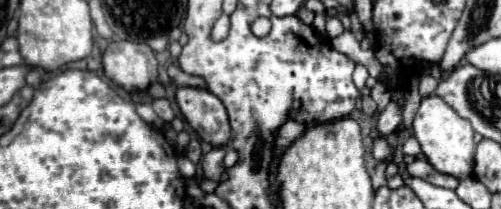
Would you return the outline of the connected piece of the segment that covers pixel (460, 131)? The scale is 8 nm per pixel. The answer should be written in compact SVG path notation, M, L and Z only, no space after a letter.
M430 95L426 99L422 99L420 109L416 111L414 117L414 137L418 139L422 153L426 155L426 161L440 173L452 175L456 179L464 179L470 177L474 171L474 151L476 151L476 143L474 143L474 131L470 127L468 121L464 121L462 117L458 117L458 113L444 103L438 95Z

